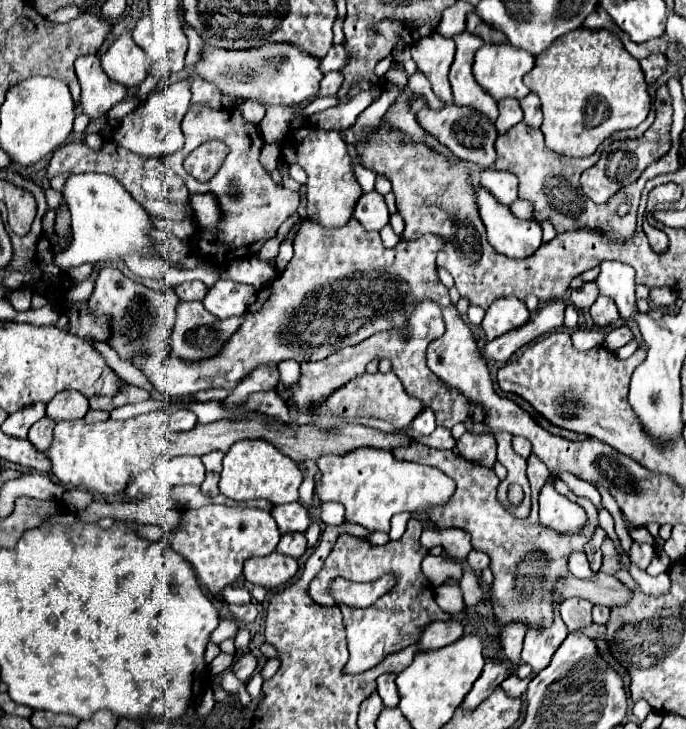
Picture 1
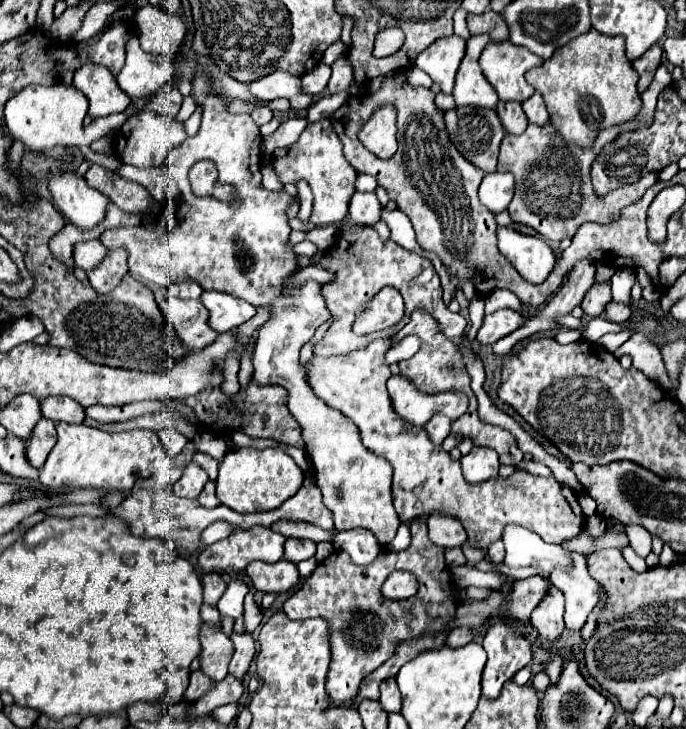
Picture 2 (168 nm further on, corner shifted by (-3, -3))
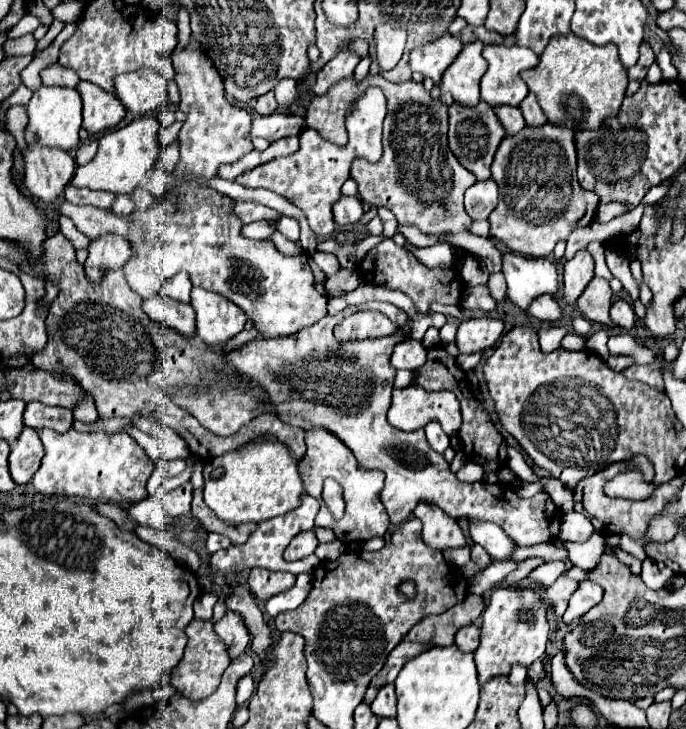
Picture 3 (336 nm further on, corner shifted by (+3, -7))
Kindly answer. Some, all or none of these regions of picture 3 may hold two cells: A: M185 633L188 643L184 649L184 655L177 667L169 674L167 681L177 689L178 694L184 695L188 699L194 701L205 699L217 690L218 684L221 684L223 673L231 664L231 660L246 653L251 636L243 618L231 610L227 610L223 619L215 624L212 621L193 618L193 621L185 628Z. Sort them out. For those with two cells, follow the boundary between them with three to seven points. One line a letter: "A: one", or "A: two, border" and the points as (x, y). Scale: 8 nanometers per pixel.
A: two, border (214, 624), (213, 630), (221, 639), (226, 653), (231, 659)

